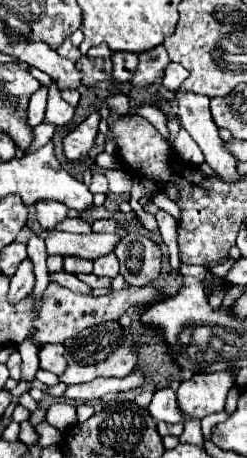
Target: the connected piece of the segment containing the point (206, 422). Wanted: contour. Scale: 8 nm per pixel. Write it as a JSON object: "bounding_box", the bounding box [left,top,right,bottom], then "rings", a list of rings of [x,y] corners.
{"bounding_box":[201,411,229,440],"rings":[[[222,411],[220,413],[215,413],[204,417],[201,420],[201,430],[203,433],[203,437],[205,440],[211,440],[212,437],[212,426],[217,423],[224,422],[228,419],[229,414],[226,411]]]}

